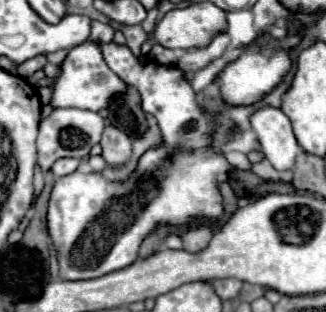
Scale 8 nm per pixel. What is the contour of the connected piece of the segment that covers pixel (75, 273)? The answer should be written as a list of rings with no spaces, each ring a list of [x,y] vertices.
[[[108,42],[108,44],[100,44],[100,48],[102,48],[102,56],[104,56],[106,64],[108,64],[126,84],[138,88],[138,92],[140,92],[140,96],[142,96],[142,108],[144,108],[144,112],[150,112],[150,114],[154,114],[154,116],[158,118],[158,126],[160,126],[160,130],[162,130],[164,144],[162,144],[160,148],[148,150],[148,152],[140,158],[138,168],[136,168],[136,172],[130,176],[128,182],[108,182],[108,180],[104,180],[100,174],[94,176],[94,172],[84,174],[84,172],[78,172],[78,170],[56,180],[54,190],[52,190],[52,196],[50,196],[50,202],[48,202],[48,232],[50,232],[52,244],[54,244],[56,252],[58,252],[58,264],[60,264],[60,278],[62,278],[62,280],[100,278],[100,276],[104,276],[104,274],[108,274],[108,272],[114,272],[114,270],[120,270],[120,268],[130,266],[130,264],[136,260],[138,248],[140,248],[142,240],[146,238],[146,234],[152,232],[152,230],[154,230],[156,226],[160,226],[160,224],[186,224],[186,222],[190,222],[190,220],[194,220],[194,218],[198,218],[198,216],[206,216],[206,218],[218,220],[218,218],[222,216],[222,196],[220,196],[220,192],[218,192],[218,182],[228,180],[228,170],[232,168],[220,154],[214,154],[214,152],[212,152],[212,148],[210,148],[210,134],[212,134],[212,128],[214,128],[214,120],[212,120],[212,116],[210,116],[208,112],[200,110],[200,106],[196,104],[196,94],[194,94],[190,82],[186,82],[186,80],[182,78],[182,72],[180,72],[178,68],[162,66],[162,64],[156,64],[156,62],[138,64],[138,62],[136,62],[136,56],[130,52],[130,48],[128,48],[126,44],[120,46],[120,44],[116,44],[116,42]]]

